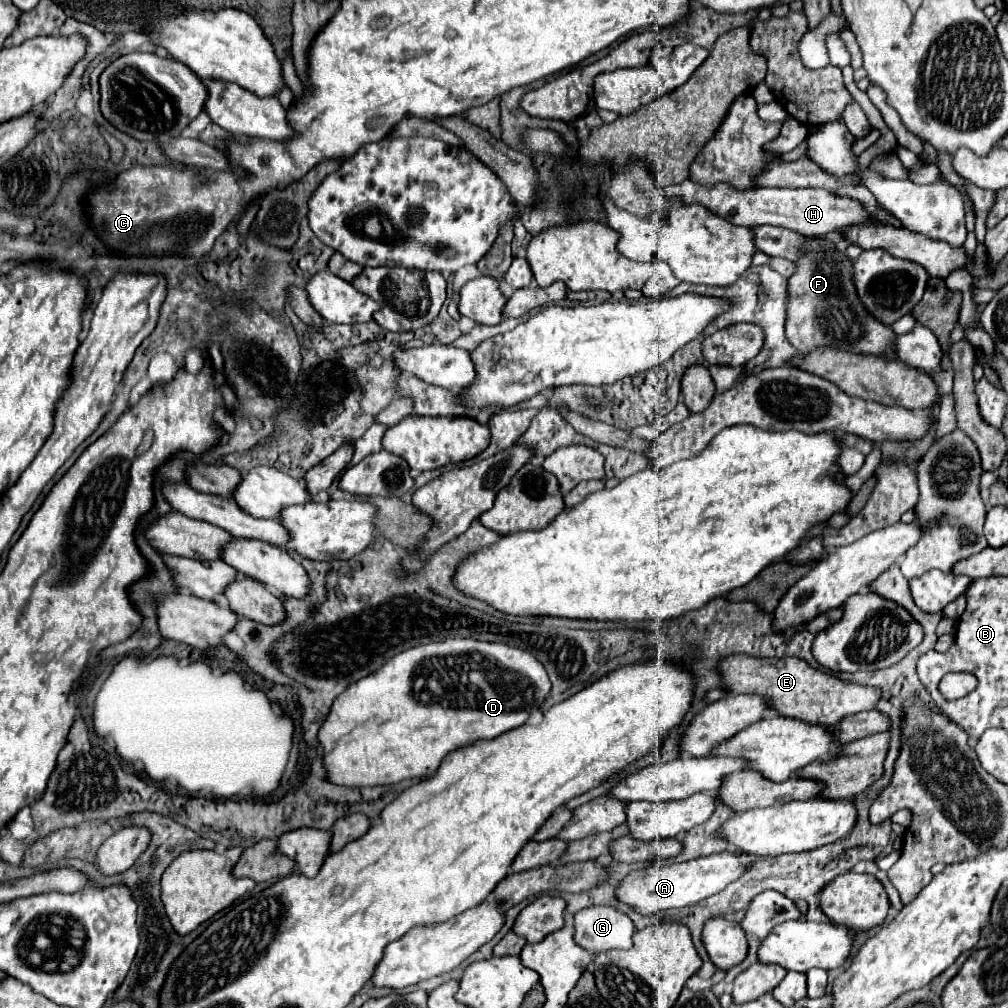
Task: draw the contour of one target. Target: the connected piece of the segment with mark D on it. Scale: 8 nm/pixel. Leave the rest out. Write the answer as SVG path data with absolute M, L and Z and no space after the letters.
M444 639L444 641L432 641L426 645L418 645L408 651L402 651L400 655L394 655L390 661L386 661L384 667L380 667L380 671L374 671L368 677L356 681L354 685L348 687L348 691L342 691L336 697L318 733L318 739L324 745L324 763L328 769L328 779L332 779L332 783L336 785L346 785L346 787L372 787L372 785L390 785L390 783L398 783L398 781L412 779L412 777L430 777L440 767L440 761L444 759L444 755L454 751L456 747L468 745L476 739L492 739L514 727L524 725L530 713L534 709L540 709L546 695L550 693L550 687L552 685L550 685L544 665L528 651L518 649L518 647L508 647L506 643L488 643L488 641L476 641L476 639Z

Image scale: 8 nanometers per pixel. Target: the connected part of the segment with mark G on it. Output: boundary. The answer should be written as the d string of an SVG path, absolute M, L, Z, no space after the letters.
M610 905L586 907L574 915L574 941L592 953L632 947L634 929L632 919Z

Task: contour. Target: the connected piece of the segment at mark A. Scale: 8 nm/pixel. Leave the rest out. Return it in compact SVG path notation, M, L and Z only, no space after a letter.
M722 851L722 853L712 853L706 857L698 857L692 861L684 863L674 863L674 865L650 865L638 871L632 871L616 889L616 897L628 905L632 905L638 913L650 915L666 909L680 909L692 903L698 903L714 893L720 893L724 887L740 879L752 863L748 861L748 855L740 851Z

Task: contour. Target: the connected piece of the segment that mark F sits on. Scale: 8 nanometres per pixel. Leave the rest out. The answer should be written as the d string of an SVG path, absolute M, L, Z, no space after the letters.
M804 237L804 253L794 261L796 271L788 279L786 299L786 339L802 353L816 347L834 347L864 355L894 355L896 333L880 323L860 301L854 279L852 259L822 237Z

